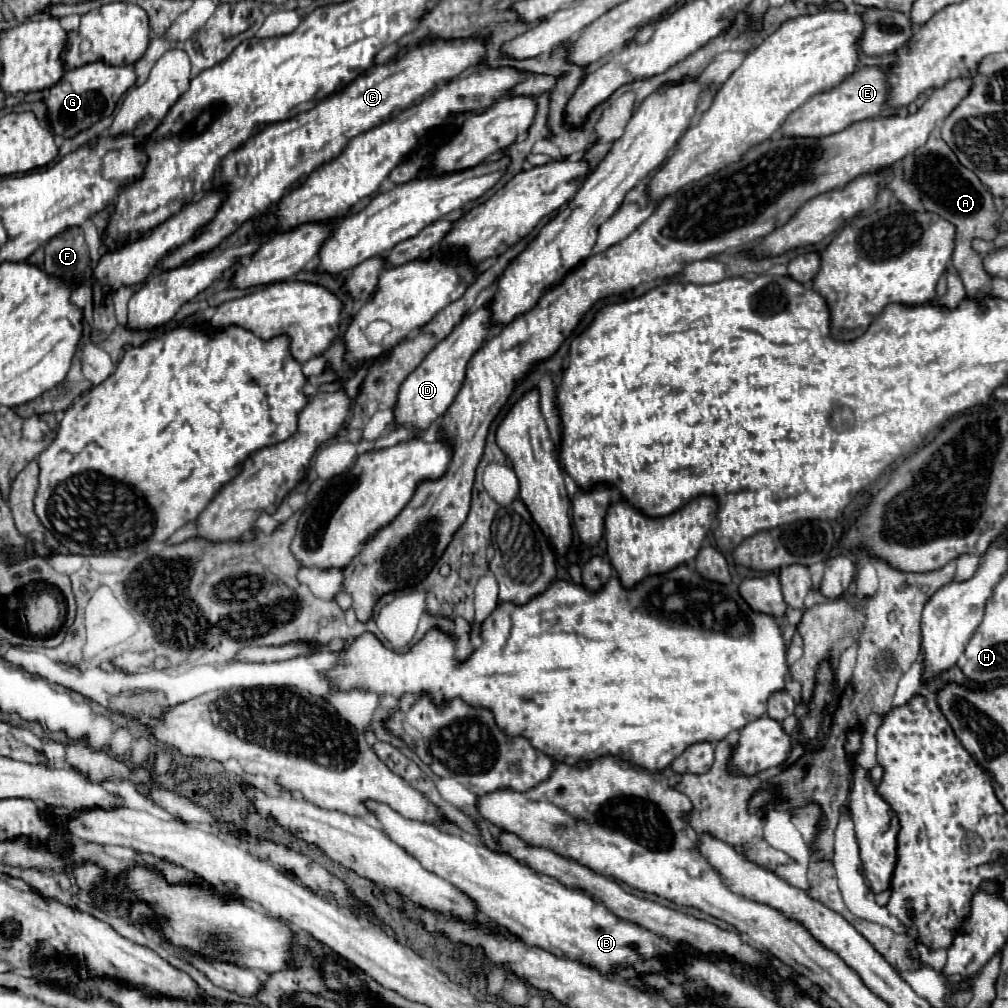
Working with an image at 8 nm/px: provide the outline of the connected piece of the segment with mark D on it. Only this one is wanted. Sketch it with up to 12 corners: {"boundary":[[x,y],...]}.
{"boundary":[[484,306],[402,382],[394,420],[422,436],[448,410],[490,330]]}

